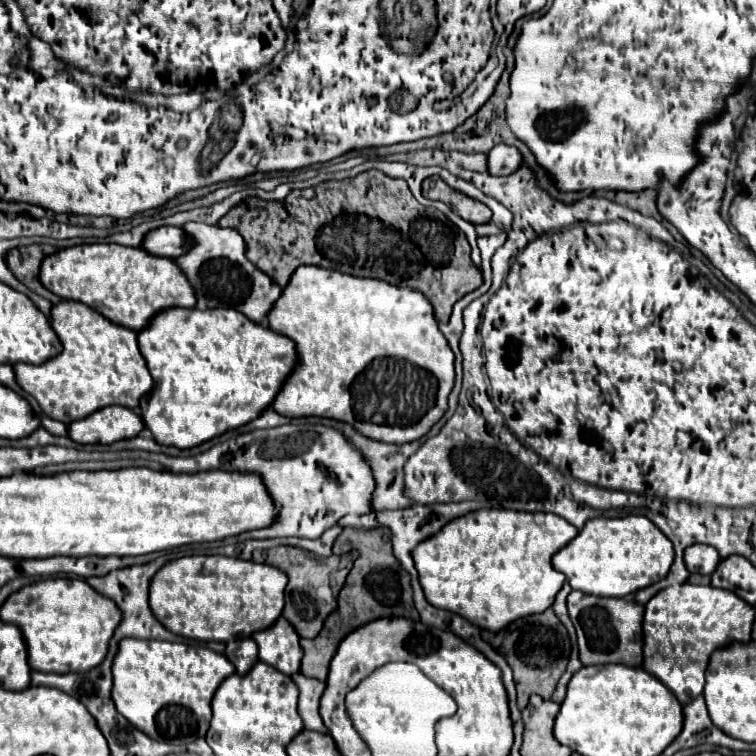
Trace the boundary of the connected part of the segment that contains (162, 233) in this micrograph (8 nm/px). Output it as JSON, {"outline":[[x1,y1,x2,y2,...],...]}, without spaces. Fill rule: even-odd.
{"outline":[[163,226,157,230,151,230,143,242,143,248,155,256,165,256,177,260,185,250,189,248,191,238,183,228,175,226]]}

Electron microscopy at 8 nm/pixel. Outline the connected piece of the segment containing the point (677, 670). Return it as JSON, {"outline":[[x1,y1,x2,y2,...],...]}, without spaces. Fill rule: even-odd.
{"outline":[[675,584,659,594,645,606,645,618,643,618,643,634,645,634,645,646,643,646,643,670,653,674,657,680,661,680,679,700,681,706,695,700,705,686,705,670,707,662,713,650,723,648,731,642,749,642,751,640,751,626,755,620,755,610,747,602,743,602,739,596,727,590,719,590,713,586,693,586,693,584]]}

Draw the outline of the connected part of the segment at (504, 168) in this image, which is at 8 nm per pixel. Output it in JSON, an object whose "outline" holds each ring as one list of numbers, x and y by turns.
{"outline":[[499,144,487,154,487,168,493,176,507,176,521,166,521,154,515,146]]}

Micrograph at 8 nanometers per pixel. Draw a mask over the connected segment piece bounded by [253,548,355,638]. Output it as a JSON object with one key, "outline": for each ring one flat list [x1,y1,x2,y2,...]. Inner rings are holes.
{"outline":[[287,548,287,550,257,550,253,552,253,560,255,562,267,562,273,564,281,570,287,572,289,576,289,586,285,592,285,608,283,608,283,616,297,628,301,638,313,638,315,634,319,634,319,630,323,628,325,618,335,610,337,606,337,594,343,588,345,576,349,574,351,566,353,566,353,556,351,554,343,554,343,556,329,556,329,558,319,558,311,552,299,550,299,548]]}

